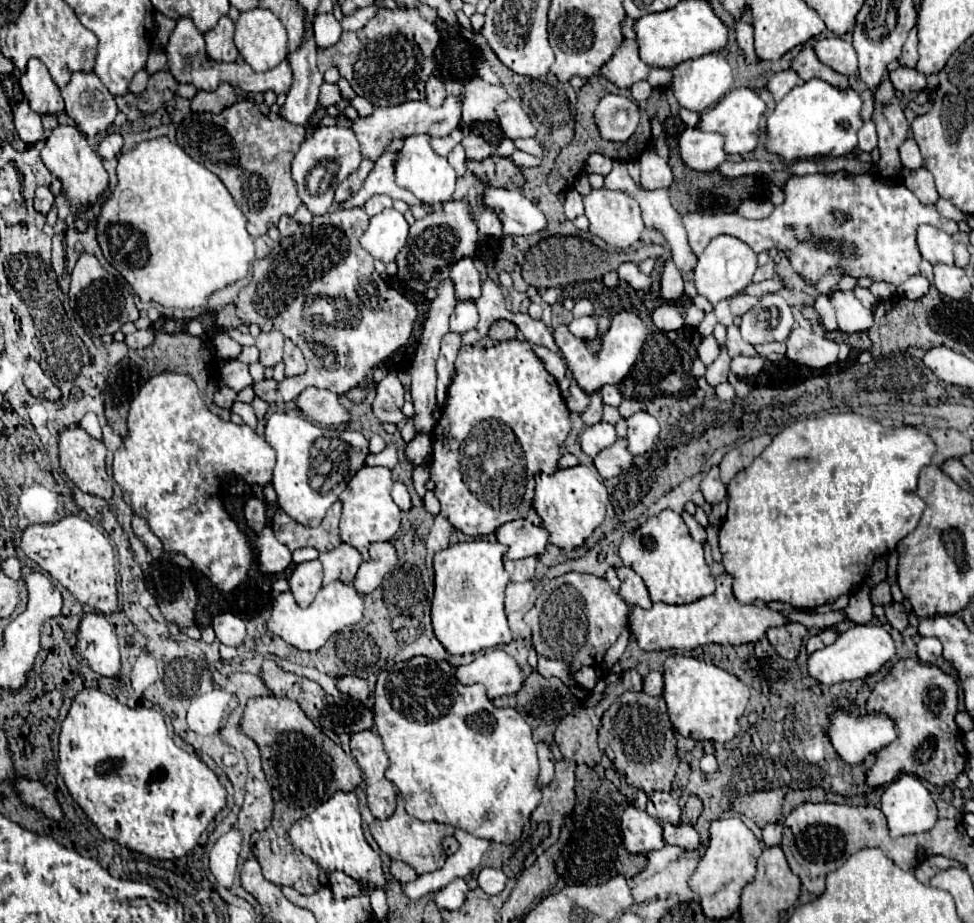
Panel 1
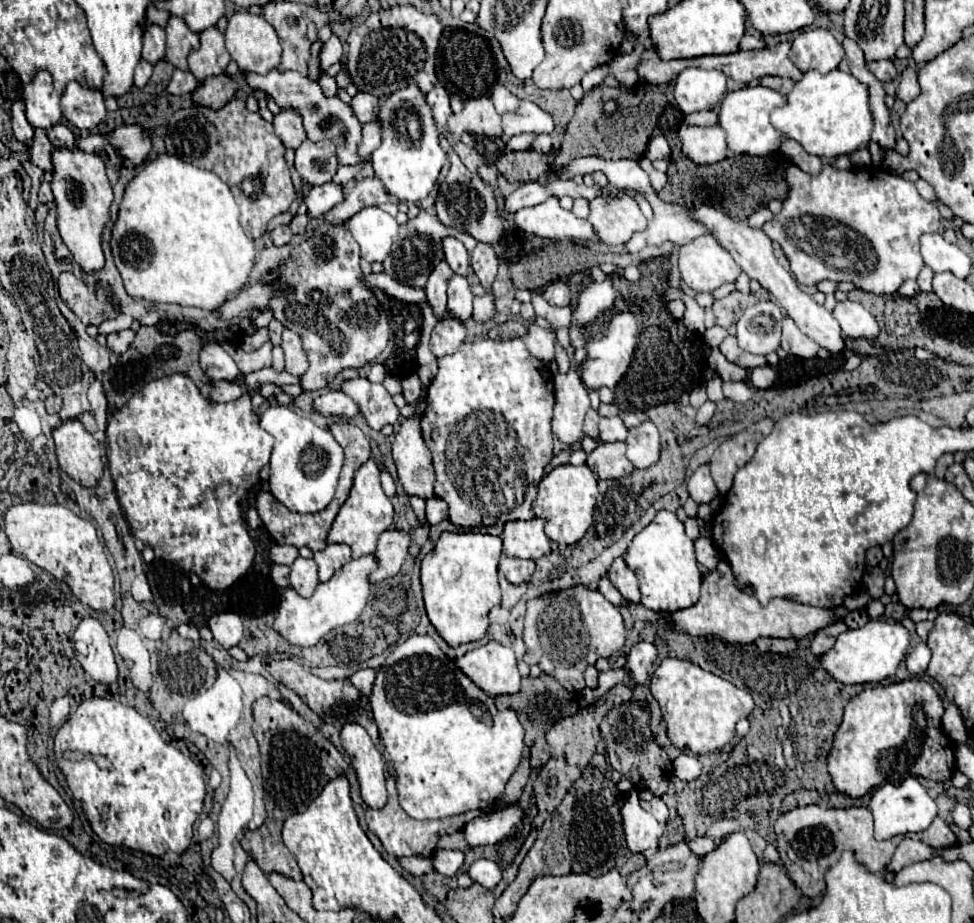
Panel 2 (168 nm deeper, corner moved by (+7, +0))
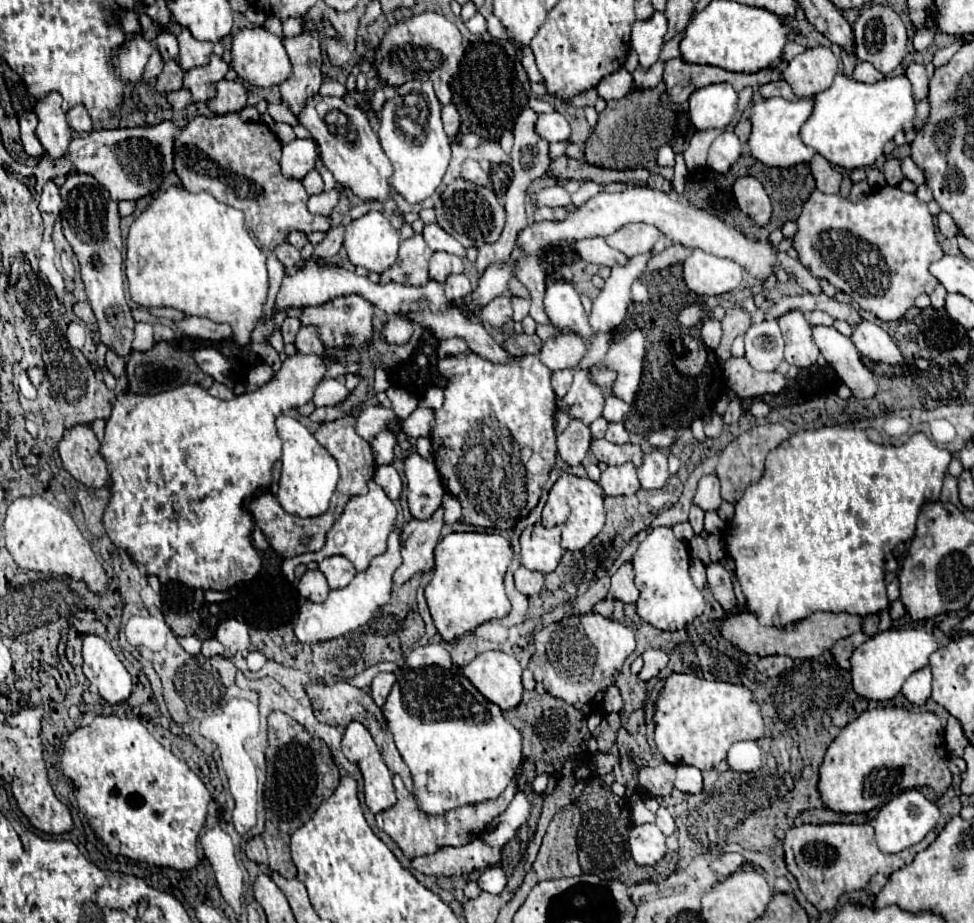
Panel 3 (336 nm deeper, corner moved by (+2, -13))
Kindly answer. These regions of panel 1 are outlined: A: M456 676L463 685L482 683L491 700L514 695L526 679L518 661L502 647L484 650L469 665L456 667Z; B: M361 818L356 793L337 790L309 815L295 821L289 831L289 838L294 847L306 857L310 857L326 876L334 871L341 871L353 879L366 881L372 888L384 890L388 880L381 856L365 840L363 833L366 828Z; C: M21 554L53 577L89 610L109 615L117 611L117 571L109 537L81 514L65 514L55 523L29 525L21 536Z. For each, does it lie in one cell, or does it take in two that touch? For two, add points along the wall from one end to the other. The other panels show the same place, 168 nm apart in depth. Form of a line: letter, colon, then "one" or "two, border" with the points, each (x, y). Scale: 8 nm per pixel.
A: one
B: one
C: one

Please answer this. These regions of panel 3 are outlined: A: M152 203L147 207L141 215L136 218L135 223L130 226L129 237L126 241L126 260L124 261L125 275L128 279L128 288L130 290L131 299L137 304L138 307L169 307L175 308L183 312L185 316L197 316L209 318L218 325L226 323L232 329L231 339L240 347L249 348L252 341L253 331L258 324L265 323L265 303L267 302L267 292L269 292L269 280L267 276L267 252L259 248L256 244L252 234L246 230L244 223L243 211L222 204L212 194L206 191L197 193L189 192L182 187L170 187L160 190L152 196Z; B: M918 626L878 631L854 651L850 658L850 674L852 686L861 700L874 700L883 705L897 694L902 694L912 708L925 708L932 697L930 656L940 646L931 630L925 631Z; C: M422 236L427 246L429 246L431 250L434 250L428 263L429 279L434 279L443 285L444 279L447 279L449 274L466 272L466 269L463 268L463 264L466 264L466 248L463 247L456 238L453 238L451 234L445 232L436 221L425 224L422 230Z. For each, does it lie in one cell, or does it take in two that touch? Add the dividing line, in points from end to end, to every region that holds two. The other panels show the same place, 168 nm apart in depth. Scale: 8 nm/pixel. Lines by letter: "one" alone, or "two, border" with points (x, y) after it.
A: one
B: two, border (928, 667), (917, 669), (902, 684), (900, 693)
C: two, border (434, 251), (446, 250), (459, 254), (465, 260)

